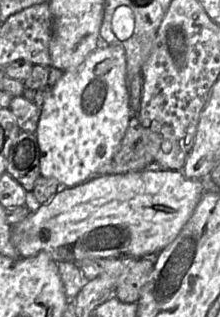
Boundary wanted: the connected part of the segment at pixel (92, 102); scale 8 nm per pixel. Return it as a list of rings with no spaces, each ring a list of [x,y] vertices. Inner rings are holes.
[[[119,45],[98,47],[79,67],[64,71],[43,104],[35,132],[40,149],[41,176],[56,179],[62,188],[73,188],[97,176],[100,168],[118,150],[131,118],[125,51]]]

